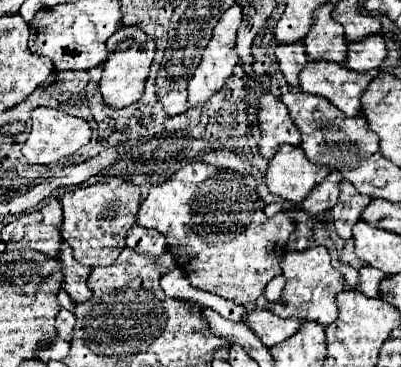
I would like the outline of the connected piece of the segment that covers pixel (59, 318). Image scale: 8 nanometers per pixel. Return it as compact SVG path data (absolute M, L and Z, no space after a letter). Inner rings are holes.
M66 309L58 311L58 315L56 315L56 331L66 341L72 339L72 333L74 333L74 313L72 311L66 311Z

